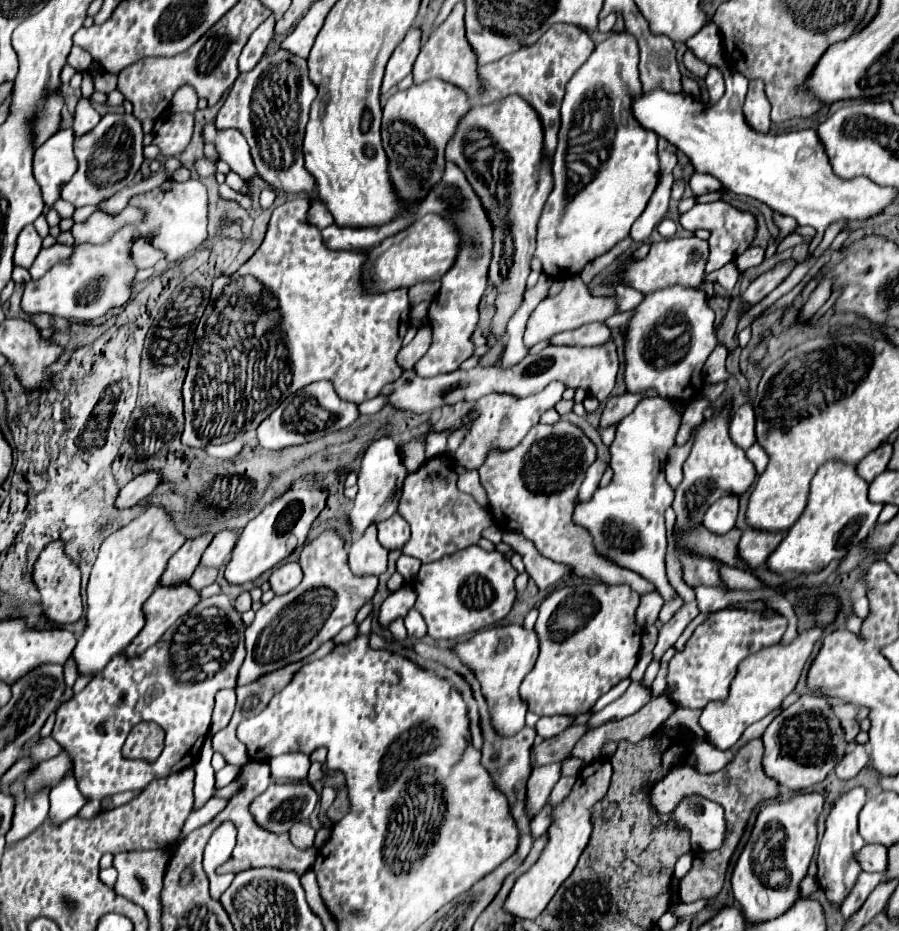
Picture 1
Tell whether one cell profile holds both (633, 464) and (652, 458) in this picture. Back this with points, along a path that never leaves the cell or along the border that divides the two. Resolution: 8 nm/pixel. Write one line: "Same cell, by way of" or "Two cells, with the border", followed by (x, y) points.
Same cell, by way of (642, 465)

